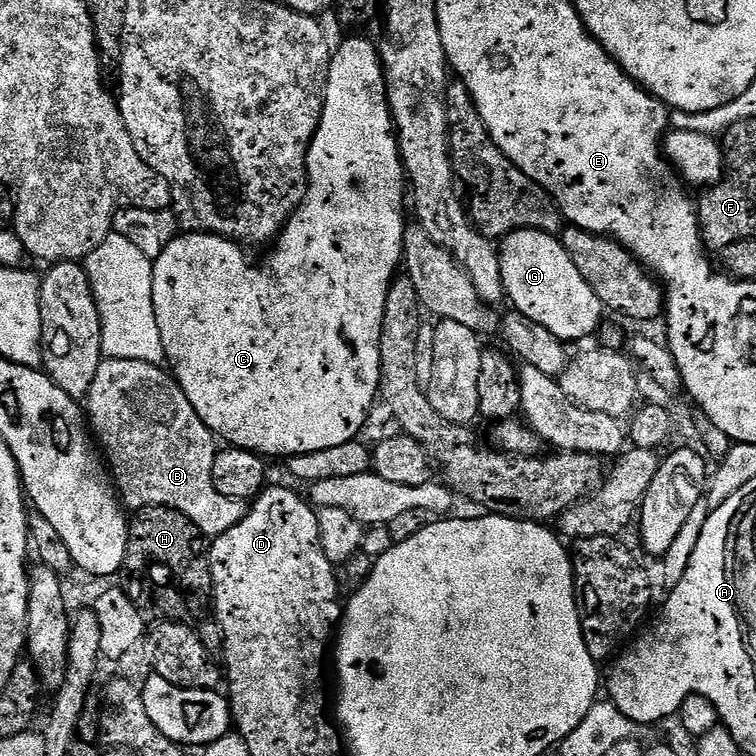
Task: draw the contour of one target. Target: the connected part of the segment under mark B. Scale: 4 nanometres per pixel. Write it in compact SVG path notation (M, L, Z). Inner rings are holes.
M101 359L98 374L94 374L94 382L86 397L86 420L110 469L114 487L125 509L173 508L175 512L186 514L186 518L190 518L190 522L198 526L201 537L204 538L226 534L230 526L238 526L238 522L242 522L244 515L250 511L245 501L218 494L214 486L217 437L213 436L206 422L198 418L198 410L190 406L190 398L186 398L175 376L161 365L133 360Z

